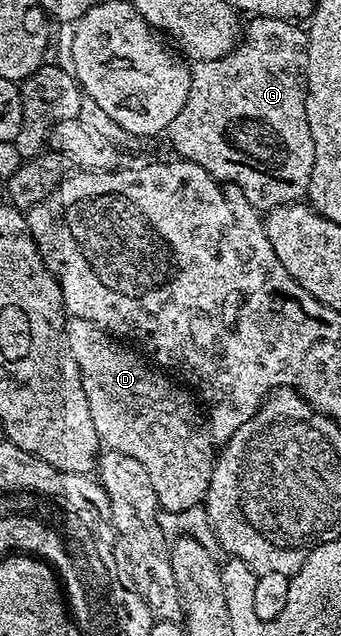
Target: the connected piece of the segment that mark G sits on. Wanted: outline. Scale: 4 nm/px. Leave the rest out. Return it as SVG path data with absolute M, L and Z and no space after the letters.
M252 16L249 21L236 47L225 56L191 65L190 94L166 136L172 139L173 153L179 159L202 166L221 185L242 190L257 210L271 210L303 201L314 170L314 138L310 138L310 122L306 122L306 80L302 75L308 33L290 20Z

